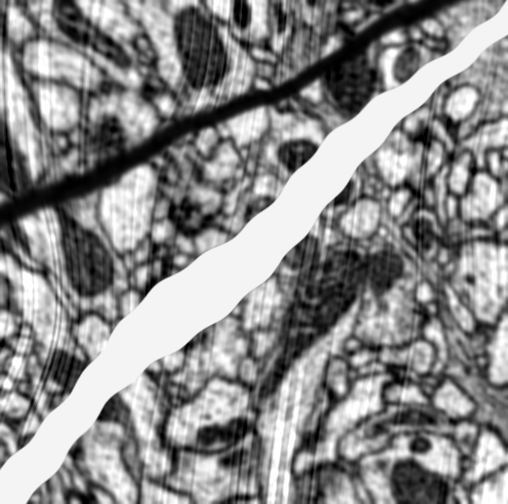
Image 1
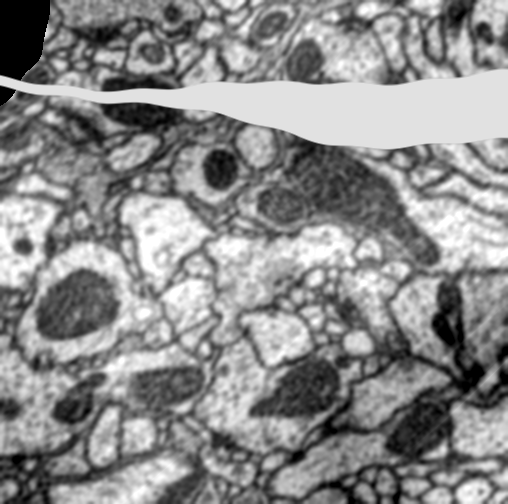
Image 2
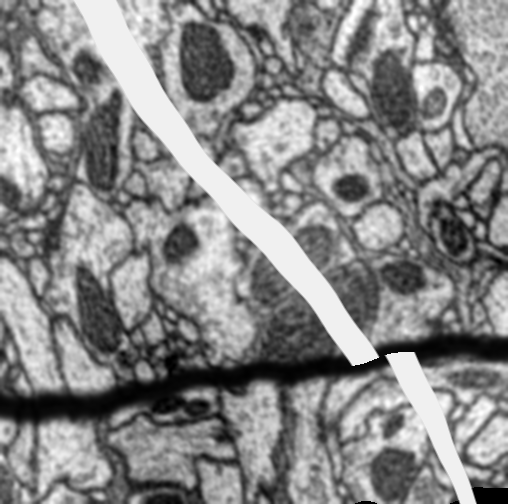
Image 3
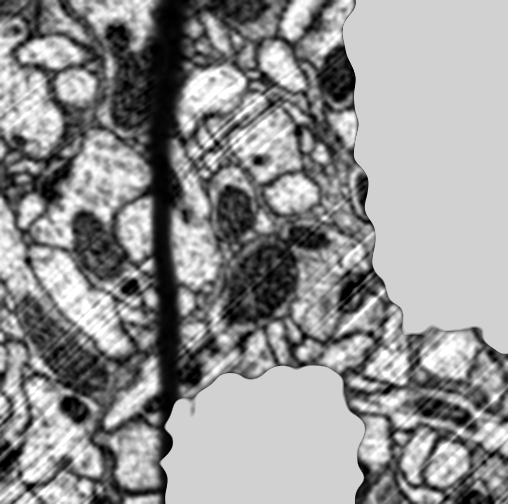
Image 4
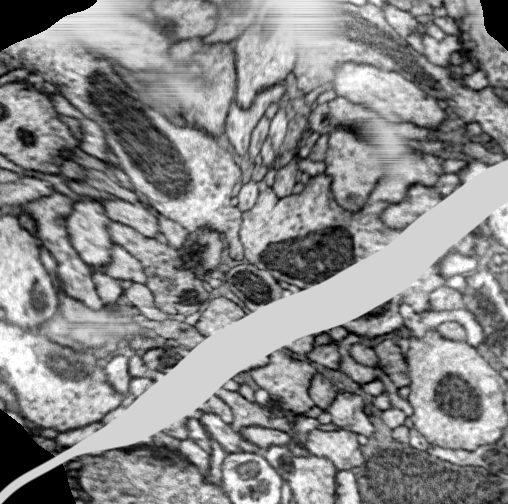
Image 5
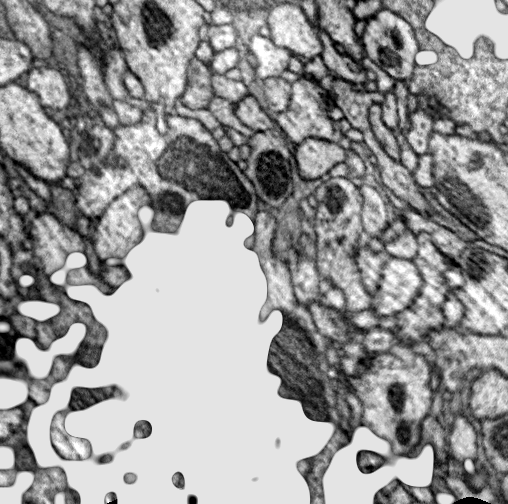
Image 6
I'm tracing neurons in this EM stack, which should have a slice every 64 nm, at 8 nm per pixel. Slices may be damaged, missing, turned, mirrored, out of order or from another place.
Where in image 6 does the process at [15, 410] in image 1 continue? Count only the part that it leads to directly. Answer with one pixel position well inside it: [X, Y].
[5, 420]

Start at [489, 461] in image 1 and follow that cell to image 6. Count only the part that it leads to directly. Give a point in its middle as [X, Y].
[462, 442]

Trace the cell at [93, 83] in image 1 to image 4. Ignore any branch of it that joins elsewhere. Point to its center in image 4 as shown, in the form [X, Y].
[55, 53]

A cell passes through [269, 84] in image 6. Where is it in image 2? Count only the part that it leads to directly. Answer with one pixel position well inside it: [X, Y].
[159, 181]

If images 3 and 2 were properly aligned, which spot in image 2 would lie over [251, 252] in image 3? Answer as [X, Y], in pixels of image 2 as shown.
[256, 223]

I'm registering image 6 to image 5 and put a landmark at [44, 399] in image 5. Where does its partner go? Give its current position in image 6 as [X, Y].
[498, 188]

